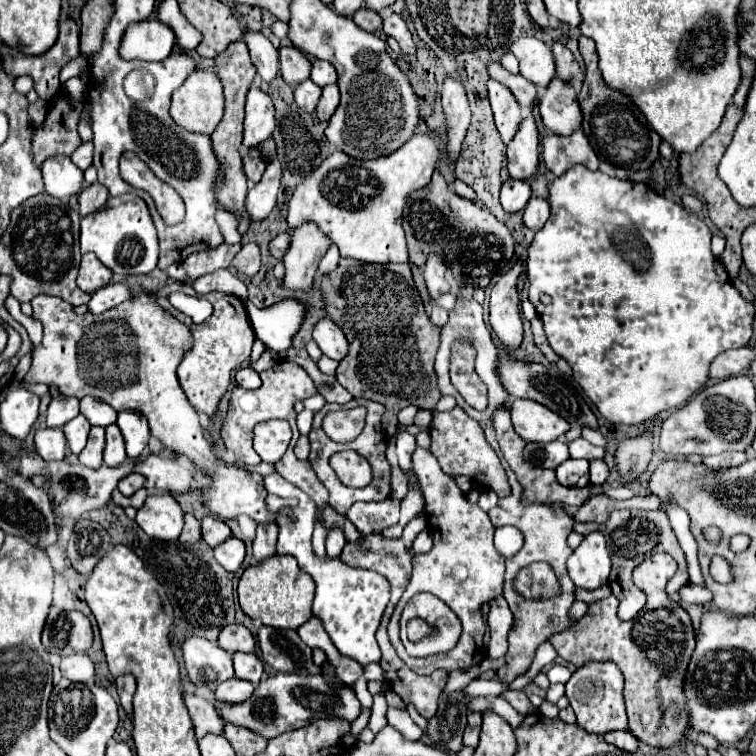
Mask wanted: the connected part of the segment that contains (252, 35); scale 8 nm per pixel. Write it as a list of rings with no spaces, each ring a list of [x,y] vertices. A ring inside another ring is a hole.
[[[248,31],[244,41],[250,49],[250,57],[258,69],[258,75],[264,83],[272,83],[278,77],[278,51],[260,31]]]

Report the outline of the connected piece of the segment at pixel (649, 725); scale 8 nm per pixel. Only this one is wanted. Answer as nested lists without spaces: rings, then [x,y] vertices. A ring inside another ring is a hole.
[[[666,553],[652,555],[650,559],[642,561],[634,569],[634,583],[648,597],[648,603],[638,613],[638,617],[634,617],[632,621],[626,621],[626,623],[620,621],[616,615],[618,601],[614,595],[610,595],[606,599],[590,603],[586,617],[578,619],[574,627],[570,627],[562,633],[554,633],[550,637],[558,655],[562,659],[566,659],[568,663],[572,663],[576,669],[586,665],[586,661],[614,661],[618,665],[618,669],[624,675],[624,681],[626,681],[624,699],[626,699],[626,711],[628,711],[628,729],[632,731],[632,735],[636,735],[640,741],[644,741],[646,745],[652,745],[652,747],[672,747],[672,745],[684,743],[688,729],[690,729],[690,715],[686,711],[686,695],[682,691],[682,683],[686,679],[686,667],[692,657],[696,639],[694,639],[692,621],[690,621],[688,613],[678,603],[670,601],[670,597],[664,591],[668,579],[674,573],[676,573],[676,561],[670,555],[666,555]]]

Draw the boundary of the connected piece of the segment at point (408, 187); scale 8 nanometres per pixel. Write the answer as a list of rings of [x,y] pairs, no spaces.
[[[432,131],[414,135],[394,153],[370,161],[350,159],[350,155],[336,149],[292,195],[288,223],[292,229],[304,221],[318,223],[334,239],[342,257],[364,263],[408,263],[402,211],[408,193],[430,183],[438,157],[440,139]]]

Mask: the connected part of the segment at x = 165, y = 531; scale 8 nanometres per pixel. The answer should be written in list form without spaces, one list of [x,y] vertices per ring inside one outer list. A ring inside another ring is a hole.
[[[154,493],[138,509],[136,523],[154,539],[176,541],[184,525],[184,511],[170,493]]]

